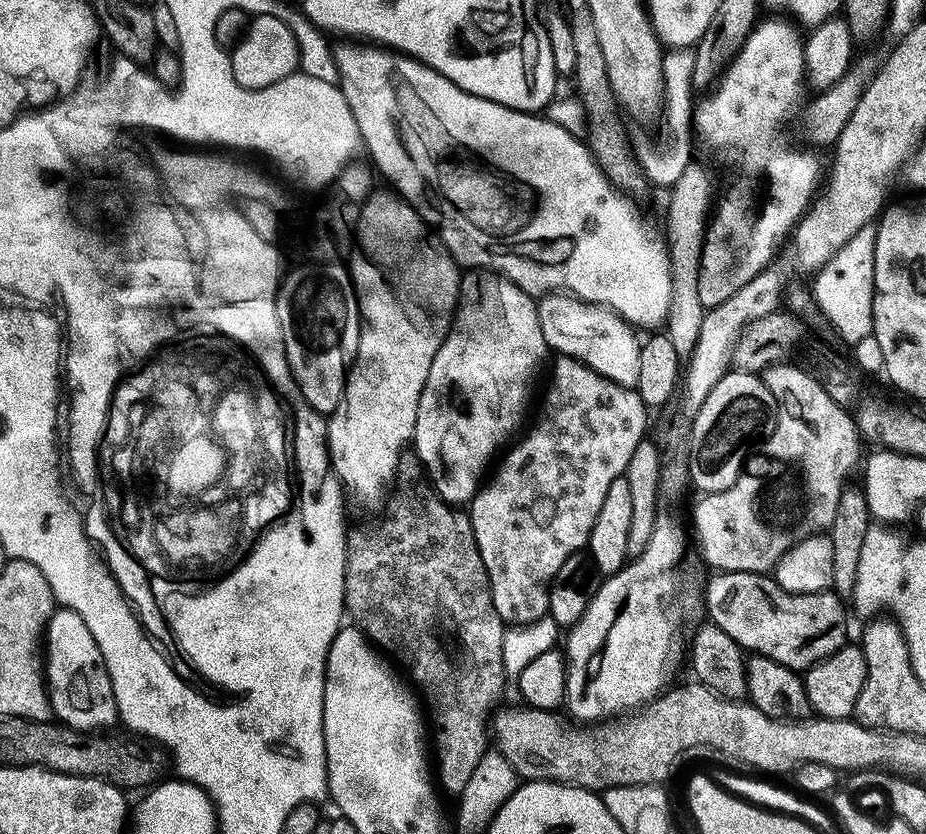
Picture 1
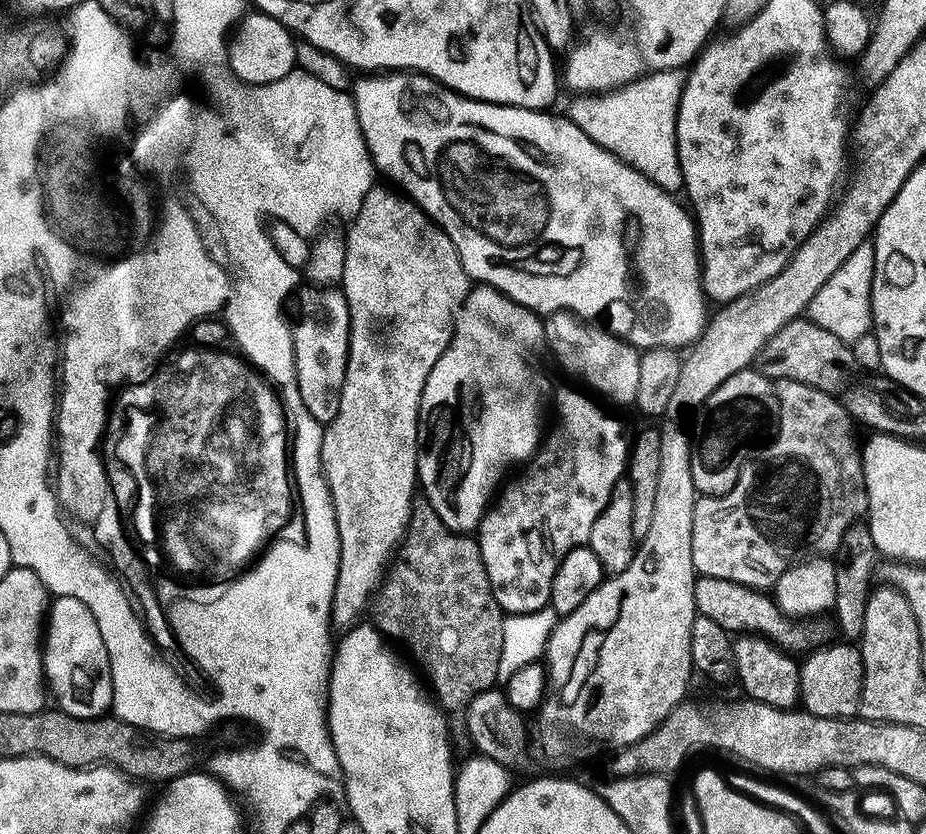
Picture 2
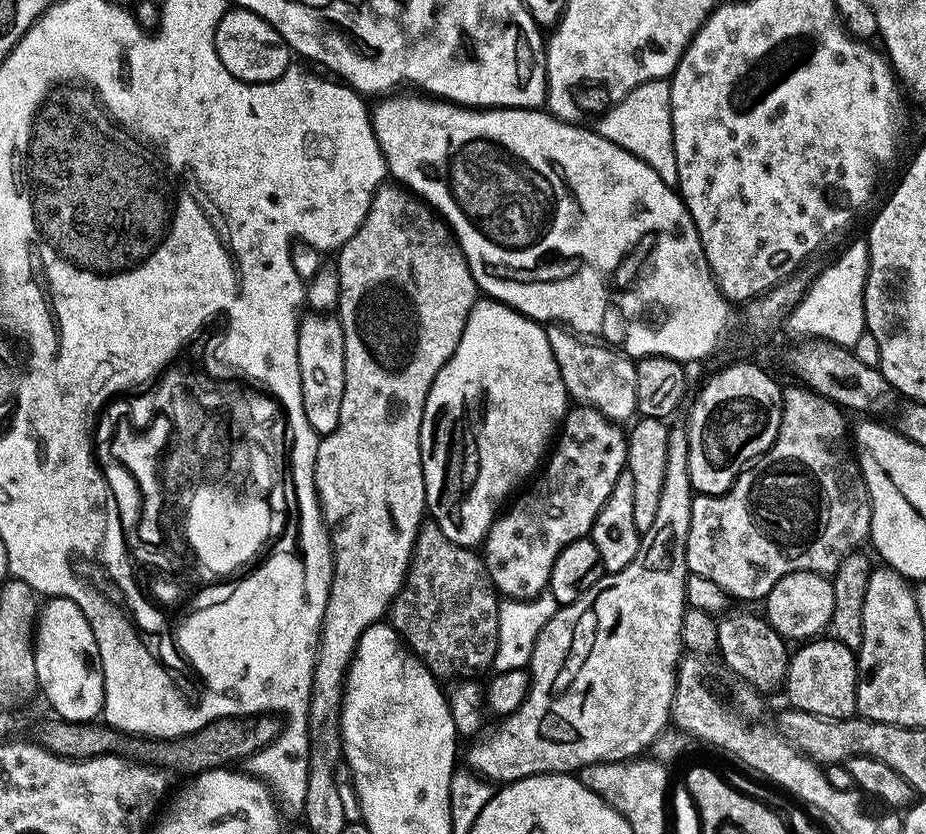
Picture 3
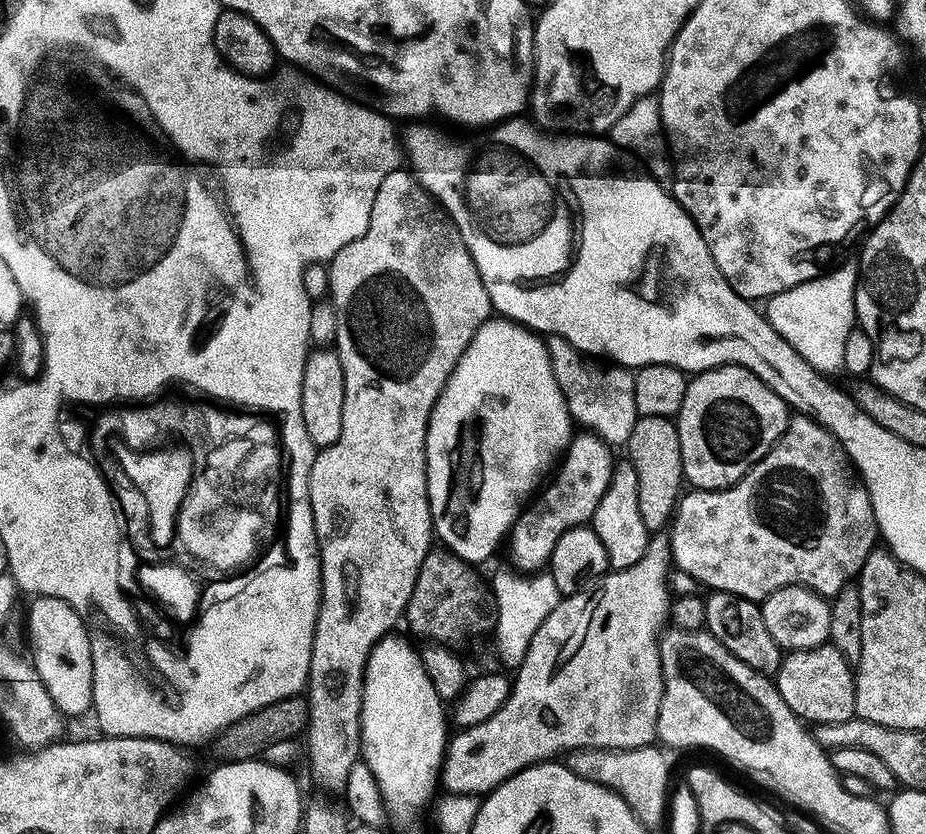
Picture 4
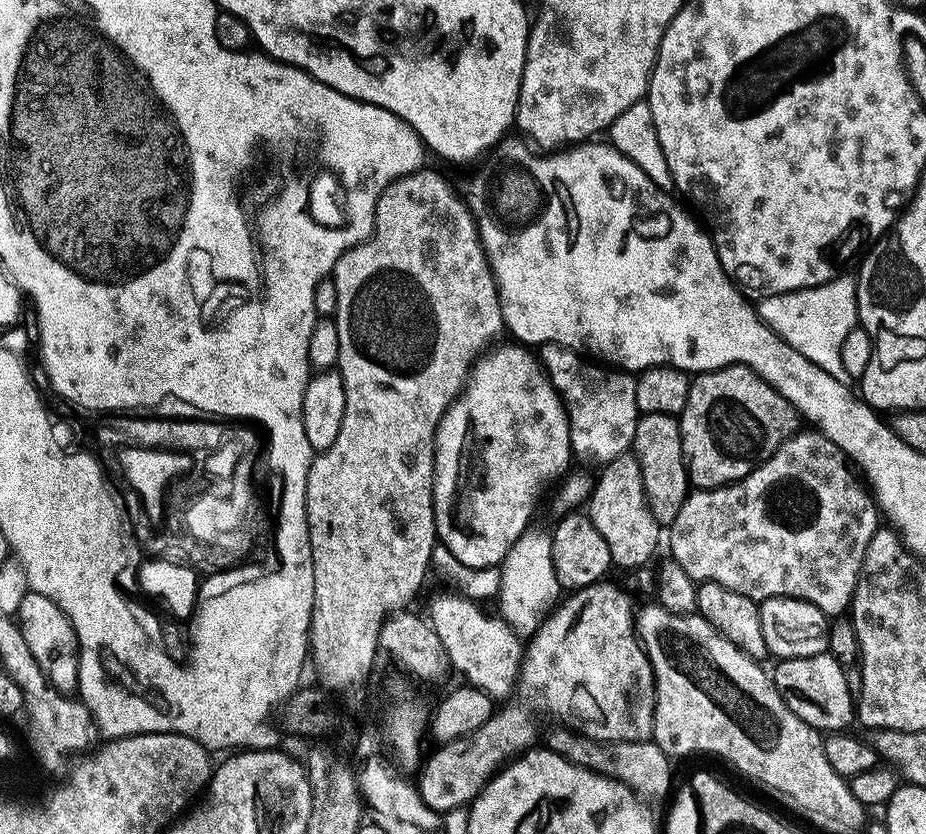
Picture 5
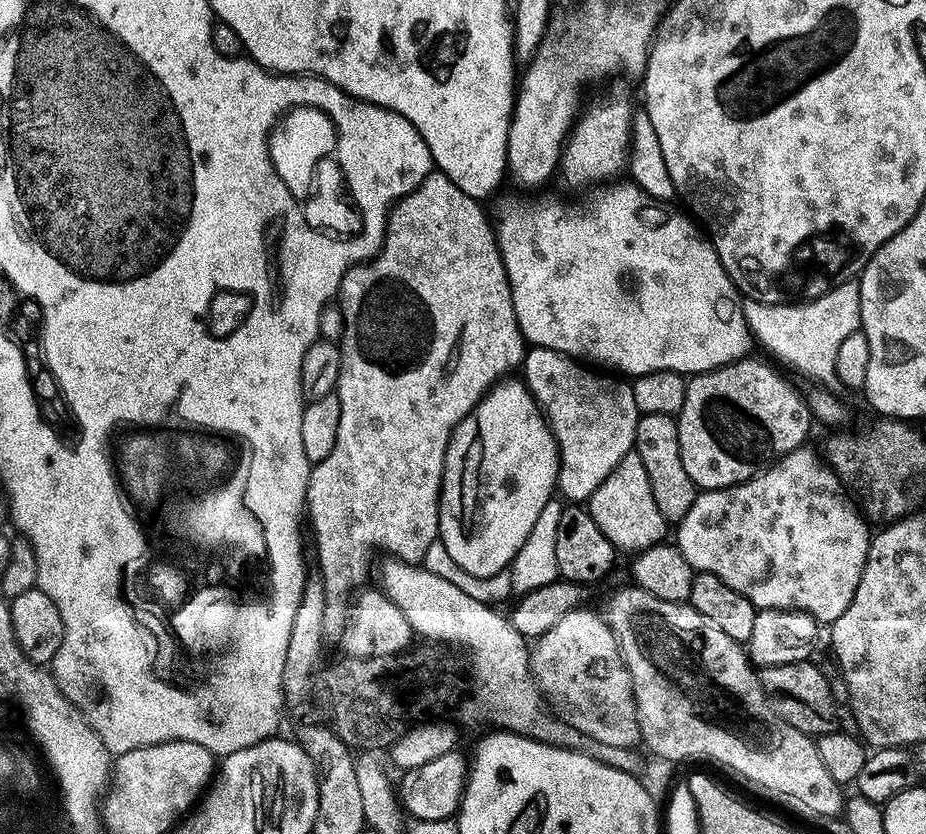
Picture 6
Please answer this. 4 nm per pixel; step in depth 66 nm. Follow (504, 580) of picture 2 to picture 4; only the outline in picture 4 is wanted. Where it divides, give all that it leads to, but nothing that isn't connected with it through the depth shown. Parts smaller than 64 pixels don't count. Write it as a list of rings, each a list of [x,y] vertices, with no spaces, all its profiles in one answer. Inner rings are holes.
[[[580,430],[573,435],[555,469],[556,477],[554,472],[551,479],[543,485],[544,493],[542,488],[539,495],[521,511],[506,537],[506,549],[513,560],[511,563],[521,573],[532,574],[543,569],[554,546],[558,546],[558,538],[562,538],[566,530],[587,525],[591,521],[594,510],[598,510],[598,502],[602,502],[602,494],[606,494],[606,486],[610,486],[614,467],[612,452],[613,445],[607,444],[593,432]]]

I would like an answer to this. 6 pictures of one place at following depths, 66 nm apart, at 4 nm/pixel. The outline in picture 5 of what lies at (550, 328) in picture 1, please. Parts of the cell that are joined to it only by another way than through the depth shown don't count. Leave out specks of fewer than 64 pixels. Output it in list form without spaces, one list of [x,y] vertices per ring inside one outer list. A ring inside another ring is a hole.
[[[561,344],[539,345],[538,359],[564,404],[572,451],[579,459],[581,456],[584,460],[607,462],[631,449],[636,421],[641,415],[638,398],[634,398],[635,375],[601,366],[579,352],[571,352]]]

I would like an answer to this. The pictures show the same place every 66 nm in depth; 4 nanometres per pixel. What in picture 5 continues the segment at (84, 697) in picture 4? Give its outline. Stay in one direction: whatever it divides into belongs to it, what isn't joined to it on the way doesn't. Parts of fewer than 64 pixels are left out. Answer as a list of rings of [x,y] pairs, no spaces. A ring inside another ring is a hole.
[[[29,590],[25,598],[22,598],[22,604],[18,606],[15,619],[20,625],[22,638],[26,638],[26,646],[30,646],[30,654],[34,654],[38,666],[44,671],[52,687],[65,694],[71,693],[77,687],[76,671],[80,647],[70,618],[66,618],[64,611],[53,600]]]

